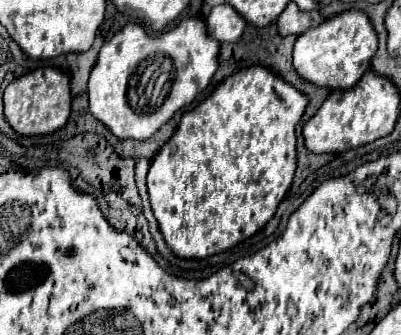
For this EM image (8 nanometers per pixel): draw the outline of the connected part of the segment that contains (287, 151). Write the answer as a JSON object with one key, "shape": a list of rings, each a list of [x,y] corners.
{"shape":[[[264,66],[228,76],[194,110],[184,112],[174,136],[160,148],[148,170],[148,194],[168,248],[180,258],[206,258],[230,250],[268,224],[286,196],[296,170],[296,126],[308,96]]]}

